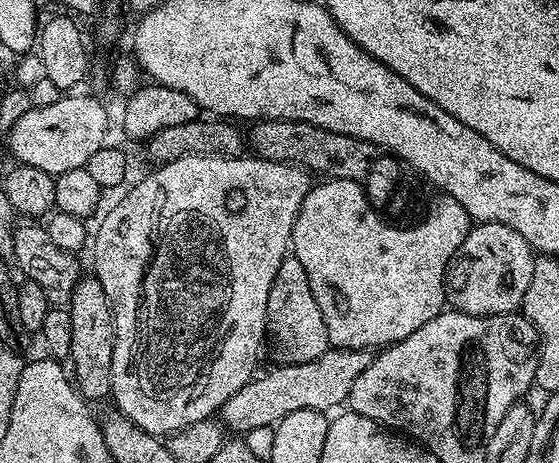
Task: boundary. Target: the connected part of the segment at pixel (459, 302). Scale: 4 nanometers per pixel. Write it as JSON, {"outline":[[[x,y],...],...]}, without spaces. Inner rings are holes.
{"outline":[[[503,223],[474,224],[469,230],[467,239],[458,247],[456,255],[449,261],[445,269],[445,300],[450,310],[476,317],[487,315],[503,315],[516,313],[523,303],[523,295],[527,295],[527,287],[531,287],[531,271],[535,260],[535,250],[519,235],[519,231],[511,231]]]}

